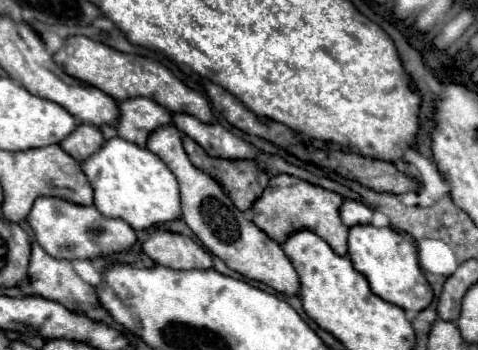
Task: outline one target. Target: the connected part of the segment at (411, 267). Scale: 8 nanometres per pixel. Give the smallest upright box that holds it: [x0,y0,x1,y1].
[341,202,433,312]

